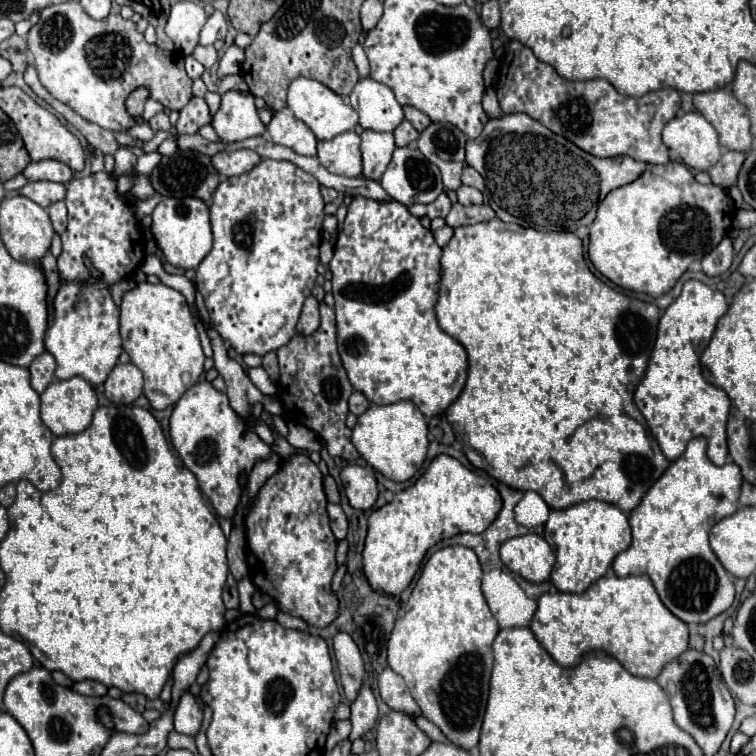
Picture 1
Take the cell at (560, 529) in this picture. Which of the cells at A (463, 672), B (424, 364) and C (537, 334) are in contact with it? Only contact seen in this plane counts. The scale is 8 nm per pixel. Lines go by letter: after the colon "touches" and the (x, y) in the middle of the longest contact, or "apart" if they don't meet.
A: apart
B: apart
C: touches (593, 499)

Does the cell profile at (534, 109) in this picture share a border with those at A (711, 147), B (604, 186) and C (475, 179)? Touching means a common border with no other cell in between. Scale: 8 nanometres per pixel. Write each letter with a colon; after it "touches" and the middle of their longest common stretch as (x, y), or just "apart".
A: touches (661, 133)
B: touches (572, 141)
C: apart

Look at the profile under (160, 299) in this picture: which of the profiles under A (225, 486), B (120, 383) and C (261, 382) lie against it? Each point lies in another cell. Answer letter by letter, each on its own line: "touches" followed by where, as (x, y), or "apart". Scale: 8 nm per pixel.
A: touches (184, 393)
B: touches (141, 373)
C: apart

